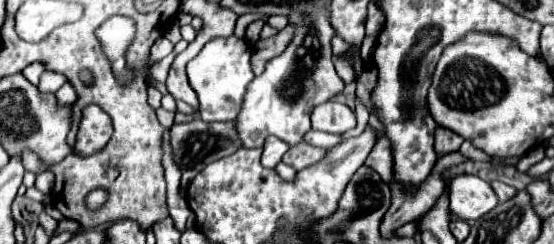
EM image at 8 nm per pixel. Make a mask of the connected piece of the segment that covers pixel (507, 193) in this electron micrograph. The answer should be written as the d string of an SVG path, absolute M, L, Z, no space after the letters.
M492 181L492 189L494 189L494 193L498 195L500 203L512 199L512 197L518 193L514 187L510 187L510 185L506 185L506 183L500 183L500 181Z

